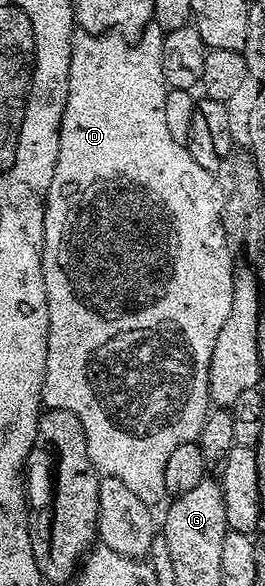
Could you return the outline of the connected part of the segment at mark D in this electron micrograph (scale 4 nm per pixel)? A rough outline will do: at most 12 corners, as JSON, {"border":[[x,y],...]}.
{"border":[[165,31],[72,36],[43,406],[152,500],[200,438],[225,188]]}

